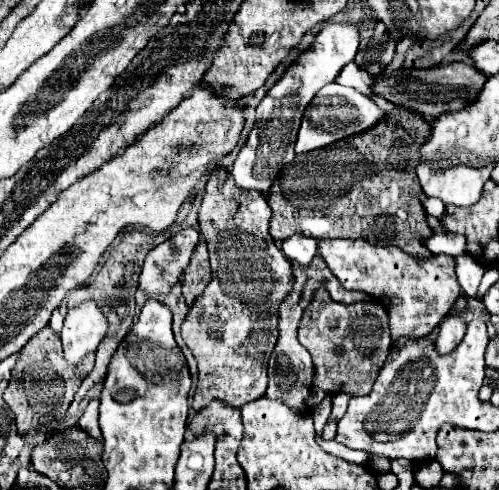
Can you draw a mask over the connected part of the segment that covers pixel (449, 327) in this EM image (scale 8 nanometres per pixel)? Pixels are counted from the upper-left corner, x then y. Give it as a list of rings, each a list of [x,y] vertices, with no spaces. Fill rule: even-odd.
[[[447,316],[443,322],[441,322],[441,332],[439,332],[439,338],[435,342],[435,350],[443,356],[447,352],[453,352],[459,342],[463,340],[465,336],[465,322],[457,316]]]

